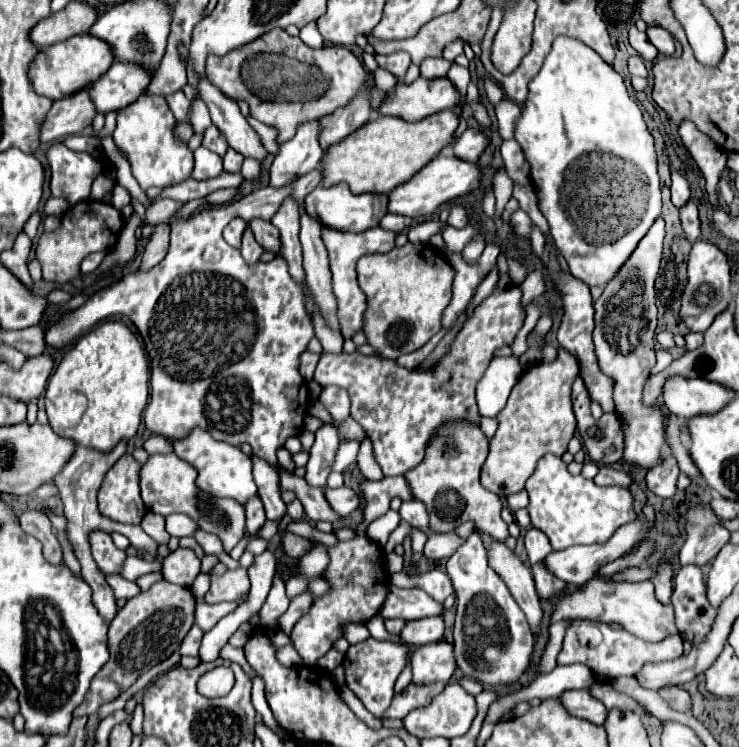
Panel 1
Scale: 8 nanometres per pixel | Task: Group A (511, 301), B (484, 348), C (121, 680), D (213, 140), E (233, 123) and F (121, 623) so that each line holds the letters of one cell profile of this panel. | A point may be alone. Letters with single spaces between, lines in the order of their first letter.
A B
C F
D
E

